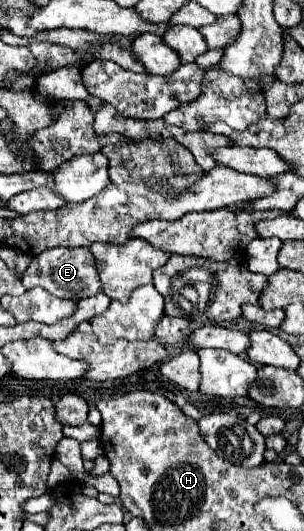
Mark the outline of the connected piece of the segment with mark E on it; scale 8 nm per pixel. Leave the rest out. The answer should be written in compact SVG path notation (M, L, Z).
M56 247L56 249L42 251L40 255L36 255L32 259L30 267L22 273L22 283L24 283L26 289L44 287L52 295L72 299L72 301L78 301L78 299L84 299L84 297L90 297L90 295L96 295L96 293L102 291L102 283L100 283L98 271L94 267L92 253L88 249Z

